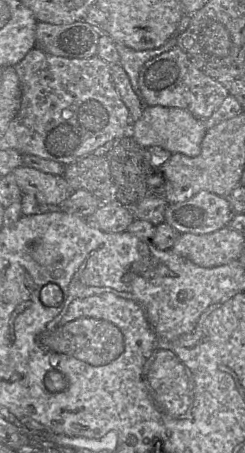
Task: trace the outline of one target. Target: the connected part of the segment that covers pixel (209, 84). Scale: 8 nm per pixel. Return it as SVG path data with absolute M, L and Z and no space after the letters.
M177 47L146 61L139 72L138 86L144 106L180 108L200 121L210 118L229 95L222 84L197 69Z

